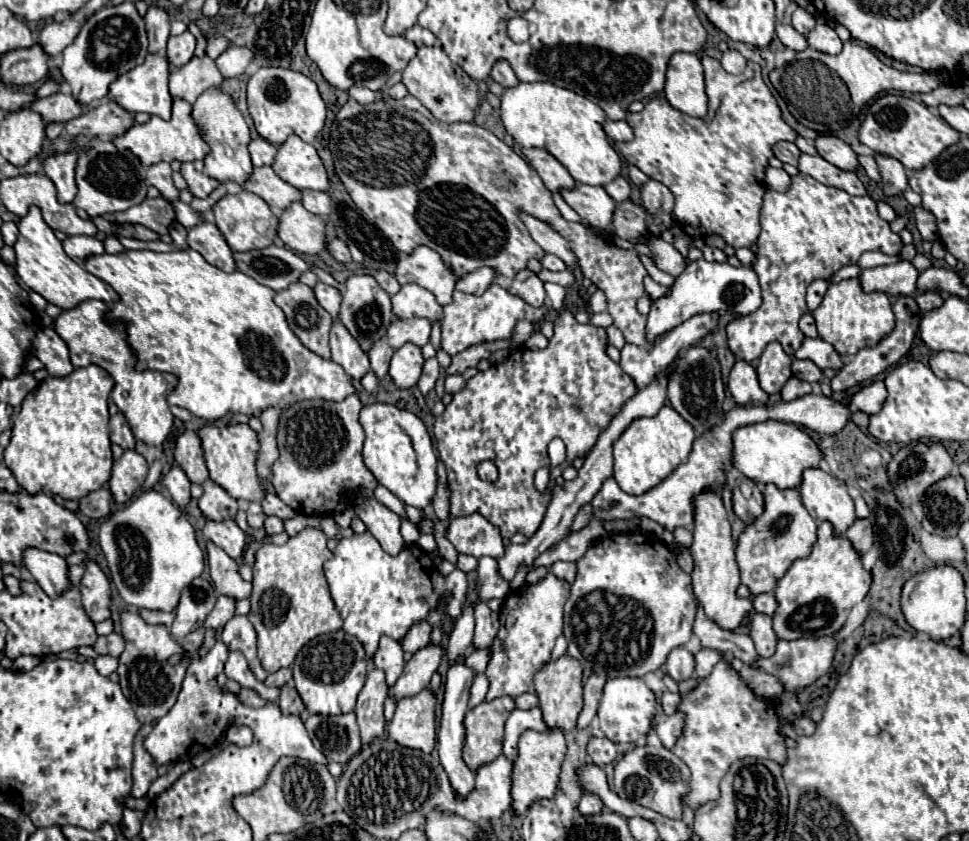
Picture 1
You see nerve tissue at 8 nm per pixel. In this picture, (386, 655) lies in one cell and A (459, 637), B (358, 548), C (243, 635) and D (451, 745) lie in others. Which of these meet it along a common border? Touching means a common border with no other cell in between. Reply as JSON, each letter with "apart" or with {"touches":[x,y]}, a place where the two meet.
{"A":"apart","B":{"touches":[378,642]},"C":"apart","D":"apart"}

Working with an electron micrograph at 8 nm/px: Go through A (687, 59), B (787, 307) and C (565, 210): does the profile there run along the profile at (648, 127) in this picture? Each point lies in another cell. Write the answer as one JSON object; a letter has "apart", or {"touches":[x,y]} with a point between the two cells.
{"A":{"touches":[681,111]},"B":{"touches":[759,215]},"C":"apart"}

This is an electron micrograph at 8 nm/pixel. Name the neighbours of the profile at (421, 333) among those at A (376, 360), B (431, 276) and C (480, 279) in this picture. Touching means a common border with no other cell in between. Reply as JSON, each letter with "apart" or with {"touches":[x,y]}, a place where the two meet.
{"A":{"touches":[389,344]},"B":"apart","C":"apart"}

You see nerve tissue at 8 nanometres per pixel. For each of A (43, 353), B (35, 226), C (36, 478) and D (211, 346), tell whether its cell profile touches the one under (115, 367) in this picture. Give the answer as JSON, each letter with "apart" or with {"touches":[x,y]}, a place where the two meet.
{"A":{"touches":[65,344]},"B":{"touches":[87,300]},"C":{"touches":[106,371]},"D":{"touches":[135,357]}}

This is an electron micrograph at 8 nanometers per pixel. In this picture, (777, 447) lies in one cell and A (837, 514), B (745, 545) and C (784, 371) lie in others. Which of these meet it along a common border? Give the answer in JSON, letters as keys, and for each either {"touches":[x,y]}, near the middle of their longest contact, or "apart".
{"A":{"touches":[803,471]},"B":{"touches":[778,486]},"C":"apart"}

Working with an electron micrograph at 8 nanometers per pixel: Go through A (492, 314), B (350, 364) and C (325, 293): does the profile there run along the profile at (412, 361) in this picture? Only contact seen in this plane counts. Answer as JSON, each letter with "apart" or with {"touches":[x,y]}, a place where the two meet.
{"A":"apart","B":"apart","C":"apart"}

